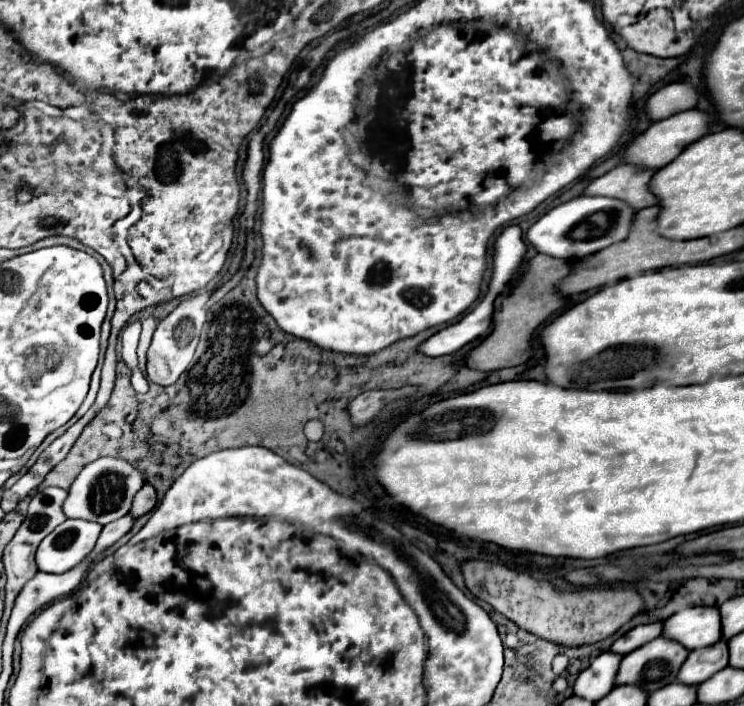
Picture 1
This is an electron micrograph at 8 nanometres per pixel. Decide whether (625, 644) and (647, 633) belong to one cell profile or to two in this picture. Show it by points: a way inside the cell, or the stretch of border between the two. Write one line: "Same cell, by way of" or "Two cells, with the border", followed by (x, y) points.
Same cell, by way of (636, 640)

